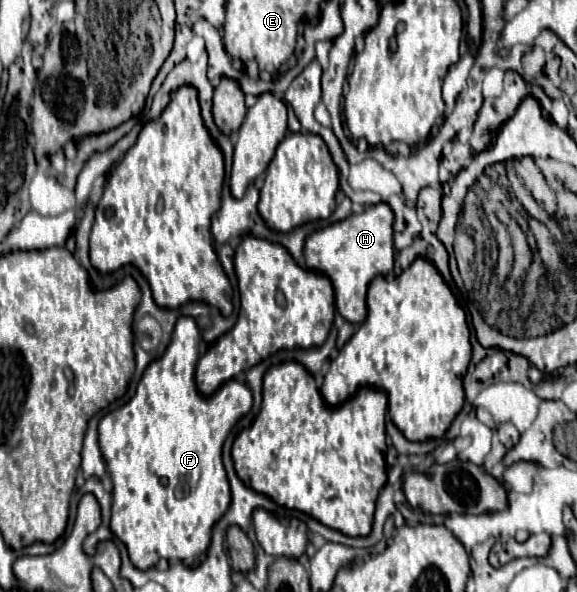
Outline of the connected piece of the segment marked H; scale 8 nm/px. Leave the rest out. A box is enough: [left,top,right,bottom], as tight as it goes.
[305,204,393,326]

